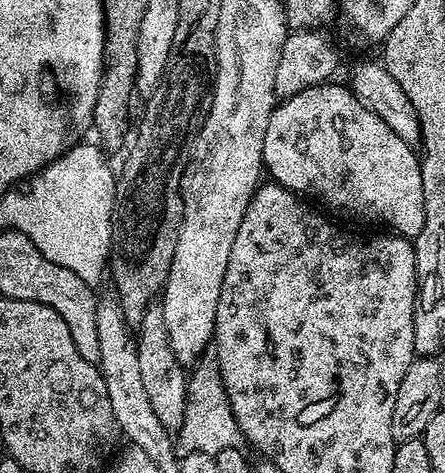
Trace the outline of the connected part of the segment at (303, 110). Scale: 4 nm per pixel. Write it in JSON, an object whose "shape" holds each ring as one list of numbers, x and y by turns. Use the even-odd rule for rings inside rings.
{"shape":[[337,81,320,83,318,87,303,89,299,93,282,98,274,106,271,121,267,121,267,137,263,137,263,167,272,182,283,185,288,191,294,191,296,195,308,197,310,200,318,199,322,203,322,205,320,204,322,208,330,207,337,215,346,215,347,218,358,219,361,223,382,223,385,226,382,228,403,235,410,241,416,240,417,235,423,229,425,198,423,197,423,177,418,152,410,144,405,143,403,137,399,137,399,133,392,131,391,125,387,125,387,121,383,121,383,117,375,117,375,113,371,113,371,109,364,107,354,97,348,86,340,87]]}

